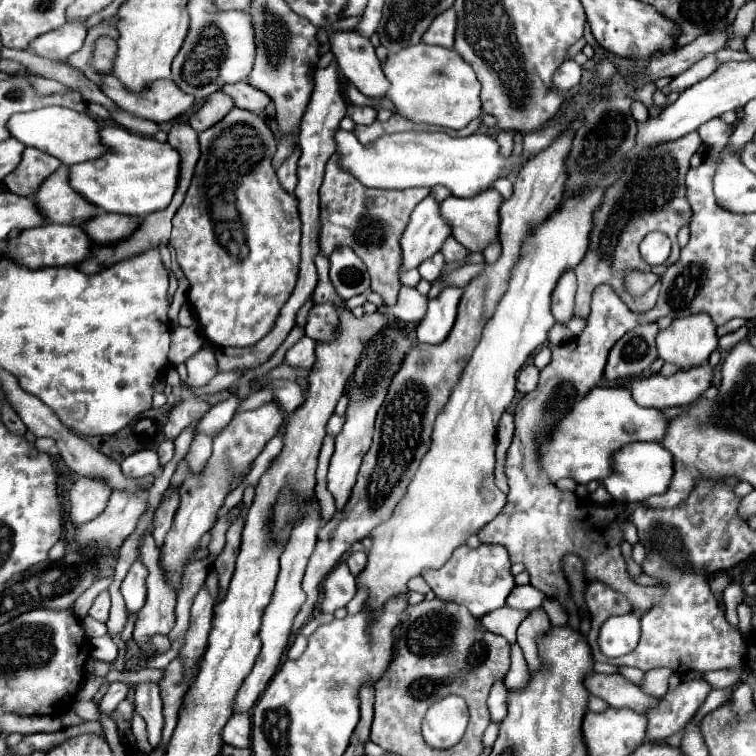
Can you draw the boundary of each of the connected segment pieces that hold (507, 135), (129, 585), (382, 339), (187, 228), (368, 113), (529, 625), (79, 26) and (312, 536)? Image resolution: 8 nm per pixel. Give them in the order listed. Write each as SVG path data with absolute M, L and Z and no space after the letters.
M499 131L497 141L500 145L501 155L510 155L513 150L514 131Z
M136 561L128 571L126 579L122 581L120 589L128 611L132 613L138 613L146 603L146 577L148 577L148 569L140 561Z
M386 329L380 337L376 337L372 343L368 343L368 347L352 375L352 381L356 383L356 387L352 391L352 405L346 411L346 423L344 423L342 431L336 437L336 451L332 455L330 469L328 469L328 491L334 495L338 511L342 511L350 499L362 457L370 449L370 443L372 443L376 411L386 397L386 391L388 391L394 371L398 371L398 365L402 363L402 359L406 357L406 351L410 351L410 347L414 347L414 345L404 337L404 333L400 329Z
M234 107L220 123L200 133L200 163L196 165L186 199L172 219L174 227L170 245L190 281L188 301L204 335L218 347L248 347L268 335L298 281L302 223L298 215L298 199L282 191L270 163L276 145L278 141L264 117Z
M348 103L346 115L350 115L352 121L358 125L370 125L376 119L376 111L372 107L360 107L360 105L352 105L352 103Z
M542 607L530 611L528 617L518 627L518 645L524 651L524 657L526 657L530 671L540 669L540 657L536 651L536 637L546 633L548 629L550 629L550 621L548 621L548 615Z
M66 23L56 31L50 31L46 35L32 39L28 49L32 49L38 57L62 61L62 59L68 59L84 45L84 37L86 37L84 23L76 23L76 25Z
M308 511L302 517L302 521L292 529L290 541L288 541L288 545L286 545L286 549L284 549L284 553L280 557L280 575L278 575L278 581L276 581L276 589L274 589L272 601L266 607L264 617L262 617L262 629L260 629L262 651L260 651L260 655L256 659L256 665L254 665L252 673L246 677L242 689L236 695L236 705L234 705L236 711L252 709L252 705L258 701L258 697L266 689L268 681L276 673L276 667L280 665L280 657L282 657L284 649L288 647L290 633L292 633L292 627L294 627L294 619L296 619L296 615L298 615L298 611L300 611L300 607L302 607L302 603L306 599L306 595L302 591L302 577L304 577L308 559L310 559L310 555L314 551L314 545L316 545L316 539L318 539L320 521L322 521L322 517L318 515L318 511Z

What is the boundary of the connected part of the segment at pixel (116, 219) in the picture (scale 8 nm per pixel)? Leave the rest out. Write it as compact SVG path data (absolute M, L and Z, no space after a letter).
M100 213L96 219L90 219L84 229L86 233L102 245L110 245L110 243L118 243L122 239L128 239L132 235L132 231L136 231L136 227L140 227L138 223L142 221L142 217L134 217L134 215L118 215L118 213Z

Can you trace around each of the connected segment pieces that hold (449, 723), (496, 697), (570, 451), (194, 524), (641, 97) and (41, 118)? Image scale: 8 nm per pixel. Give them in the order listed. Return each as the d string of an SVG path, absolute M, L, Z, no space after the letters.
M448 695L436 701L422 721L424 741L434 749L456 745L466 731L468 717L468 705L460 695Z
M502 679L496 681L490 691L490 697L488 697L490 721L500 723L506 717L506 695L508 695L508 689L502 685Z
M594 387L558 427L552 429L548 443L540 445L542 471L556 483L558 479L572 477L586 485L588 481L604 481L612 473L612 455L634 441L662 441L666 435L668 417L660 409L640 407L632 399L628 387Z
M266 403L254 411L234 415L234 419L214 437L214 451L212 451L210 467L206 467L206 471L202 471L200 475L186 477L186 481L182 483L180 509L174 517L172 531L168 533L166 543L162 547L162 567L168 573L168 577L176 589L180 589L182 567L190 561L190 555L194 553L200 537L204 533L208 533L212 529L212 525L216 523L216 511L222 507L222 503L228 495L228 487L260 455L264 445L278 433L282 423L284 423L284 417L276 403Z
M650 83L650 85L646 85L646 87L640 87L634 95L636 95L636 99L638 101L642 101L646 107L648 107L648 111L650 111L650 117L658 117L660 115L660 109L656 109L654 107L654 101L652 101L652 95L656 93L656 85L654 83Z
M44 107L38 111L16 113L8 121L12 137L22 141L28 147L38 147L48 155L54 155L64 165L76 165L90 159L98 159L106 153L106 147L100 139L100 125L86 113L78 113L64 107Z

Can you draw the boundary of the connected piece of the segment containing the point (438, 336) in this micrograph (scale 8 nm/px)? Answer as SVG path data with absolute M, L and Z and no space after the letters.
M446 287L436 299L430 299L428 311L420 325L416 327L416 335L420 343L442 343L448 337L456 321L456 309L462 297L462 287Z

